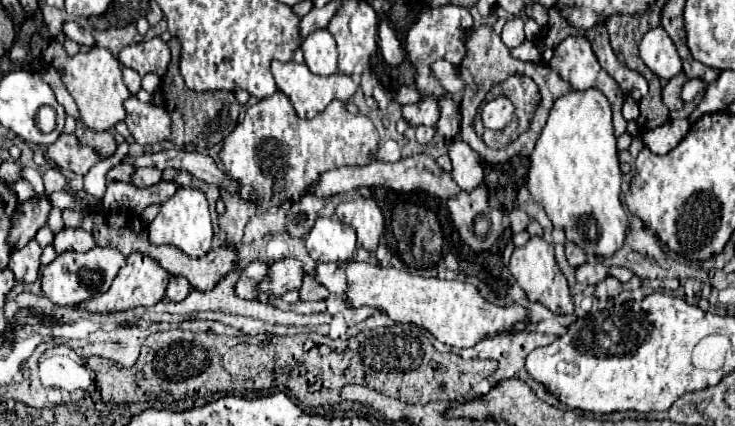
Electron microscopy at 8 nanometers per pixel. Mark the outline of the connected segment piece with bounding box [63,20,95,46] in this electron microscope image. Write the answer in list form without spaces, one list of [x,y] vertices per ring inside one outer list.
[[[71,20],[63,24],[63,34],[65,34],[67,38],[79,42],[79,44],[87,44],[87,46],[93,46],[93,44],[95,44],[93,38],[91,38],[91,34],[85,32],[77,22],[71,22]]]

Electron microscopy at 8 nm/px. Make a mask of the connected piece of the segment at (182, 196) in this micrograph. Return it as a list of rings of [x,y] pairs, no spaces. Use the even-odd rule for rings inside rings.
[[[179,186],[177,192],[159,206],[159,214],[153,218],[153,222],[149,222],[147,230],[149,230],[149,240],[153,244],[171,244],[183,250],[187,256],[195,258],[205,256],[211,250],[211,240],[213,240],[211,216],[205,194],[191,186]]]

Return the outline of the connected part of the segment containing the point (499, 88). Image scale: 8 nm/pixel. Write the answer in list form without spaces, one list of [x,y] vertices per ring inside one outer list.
[[[513,76],[502,83],[495,84],[485,100],[487,102],[501,95],[507,96],[513,102],[515,114],[533,114],[535,106],[541,100],[537,84],[527,76]]]

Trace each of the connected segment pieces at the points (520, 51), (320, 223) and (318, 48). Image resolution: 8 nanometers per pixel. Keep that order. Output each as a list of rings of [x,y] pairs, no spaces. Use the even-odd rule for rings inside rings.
[[[525,40],[521,46],[517,46],[517,48],[511,50],[511,56],[519,58],[523,62],[539,62],[541,60],[541,50],[537,48],[535,42]]]
[[[337,216],[317,218],[311,232],[305,236],[305,248],[317,262],[349,262],[357,248],[357,236],[351,226],[345,226]]]
[[[315,30],[313,34],[309,34],[303,40],[301,50],[305,54],[305,64],[313,74],[331,76],[339,72],[337,46],[327,30]]]

